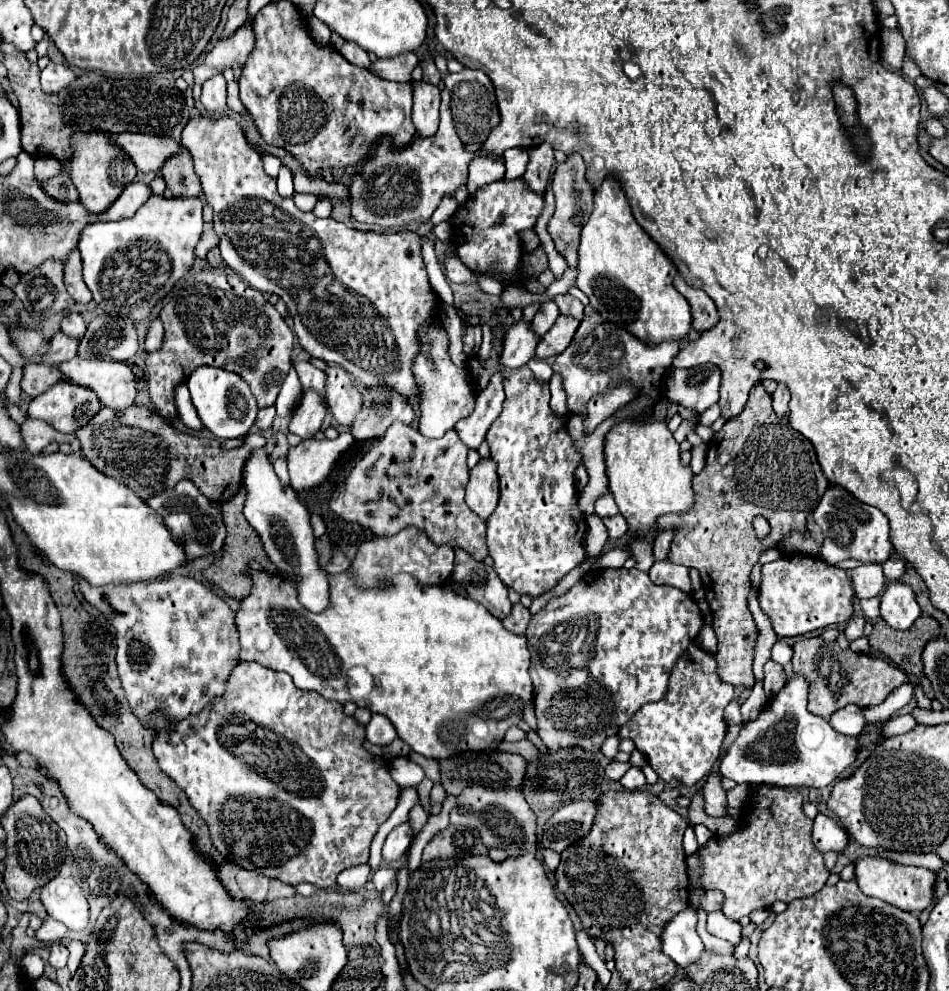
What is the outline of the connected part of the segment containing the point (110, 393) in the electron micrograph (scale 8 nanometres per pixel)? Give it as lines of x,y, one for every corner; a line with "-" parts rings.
73,358
61,364
61,372
67,380
89,386
97,392
101,404
113,410
129,408
137,396
137,380
125,362

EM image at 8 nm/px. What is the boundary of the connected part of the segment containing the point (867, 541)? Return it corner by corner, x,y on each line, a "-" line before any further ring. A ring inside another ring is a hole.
829,486
819,506
815,508
813,518
823,530
823,544
817,556
827,564
837,564
847,558
855,558
863,564
883,564
893,554
887,518
877,508
859,502
845,488

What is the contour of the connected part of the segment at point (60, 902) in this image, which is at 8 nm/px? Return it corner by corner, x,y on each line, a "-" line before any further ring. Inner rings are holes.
57,876
41,890
41,902
51,918
81,932
89,924
89,904
73,878

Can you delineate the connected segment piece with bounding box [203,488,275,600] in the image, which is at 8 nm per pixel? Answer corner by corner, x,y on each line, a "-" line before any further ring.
241,488
237,496
233,496
229,502
225,502
223,506
223,518
225,518
225,524
227,524
227,538
225,538
225,546
223,546
223,558
211,566
209,570
203,572
203,576
221,592
225,592
227,596
233,596
233,598
239,598
243,600
251,586
253,586
253,580
249,578
251,576
251,562
259,562
263,568
263,572
267,574
275,574
275,566
269,562
265,550
263,550
263,544
261,544
261,536
251,528
251,524
245,520
243,516
243,504
247,500
247,490

